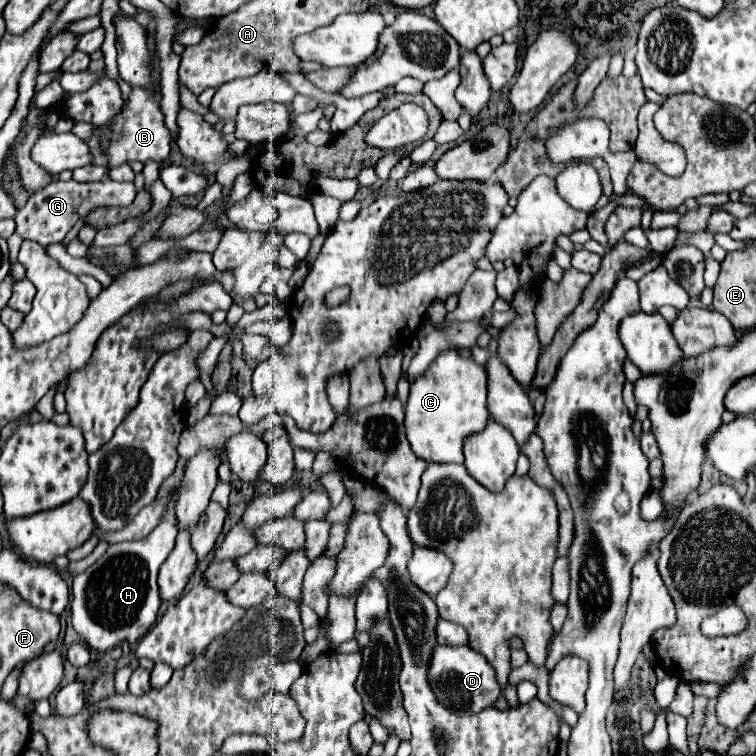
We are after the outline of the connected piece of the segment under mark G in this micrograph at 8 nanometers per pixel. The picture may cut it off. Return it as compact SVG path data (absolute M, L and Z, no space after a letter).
M109 178L101 182L87 182L87 184L81 184L75 180L69 180L69 182L53 180L49 186L45 186L37 194L31 194L25 208L17 212L15 216L17 232L25 240L35 240L41 246L49 246L49 244L61 242L65 234L77 224L77 220L87 216L91 210L111 208L111 206L129 206L133 200L135 200L133 182L113 182Z

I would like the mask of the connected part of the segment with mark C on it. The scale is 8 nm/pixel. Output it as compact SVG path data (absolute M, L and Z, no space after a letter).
M457 350L441 352L433 360L429 370L411 384L409 400L405 406L405 428L407 428L407 438L417 458L423 458L427 462L441 462L441 464L443 462L463 464L465 438L485 430L489 418L491 414L487 410L487 372L483 366L475 364L471 358L459 356Z

